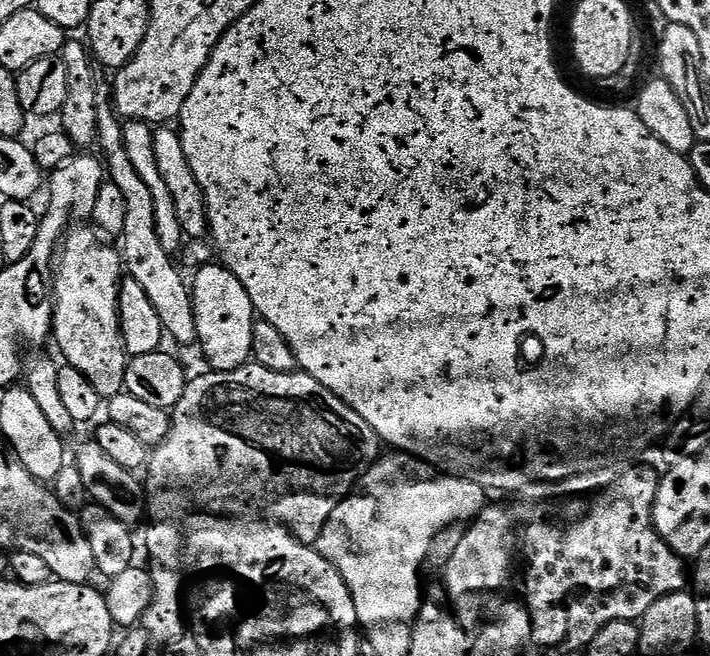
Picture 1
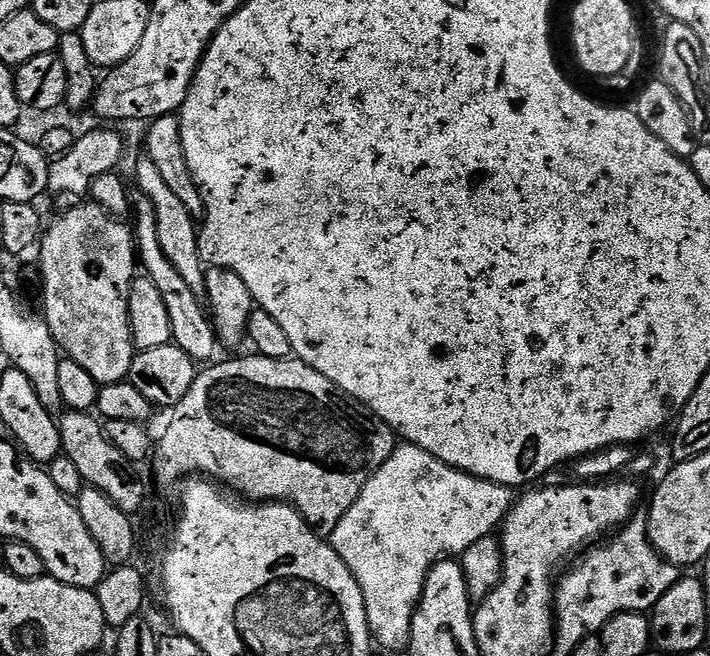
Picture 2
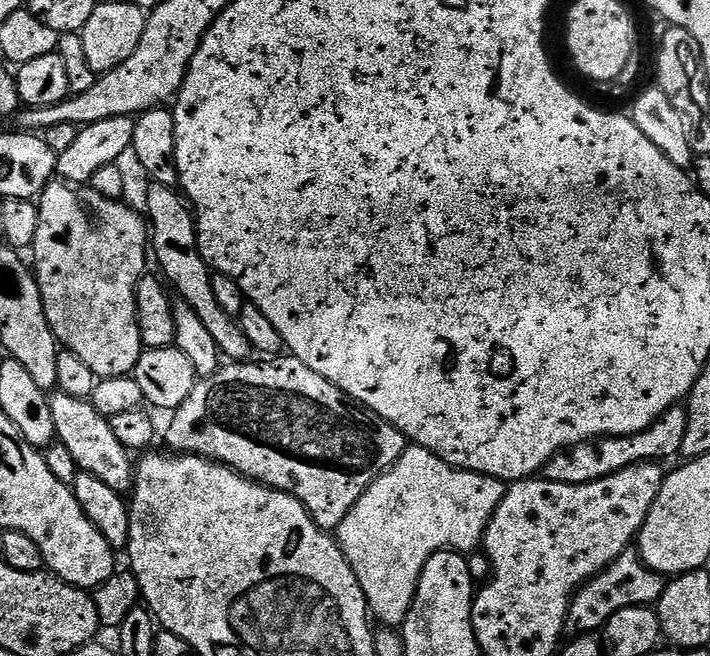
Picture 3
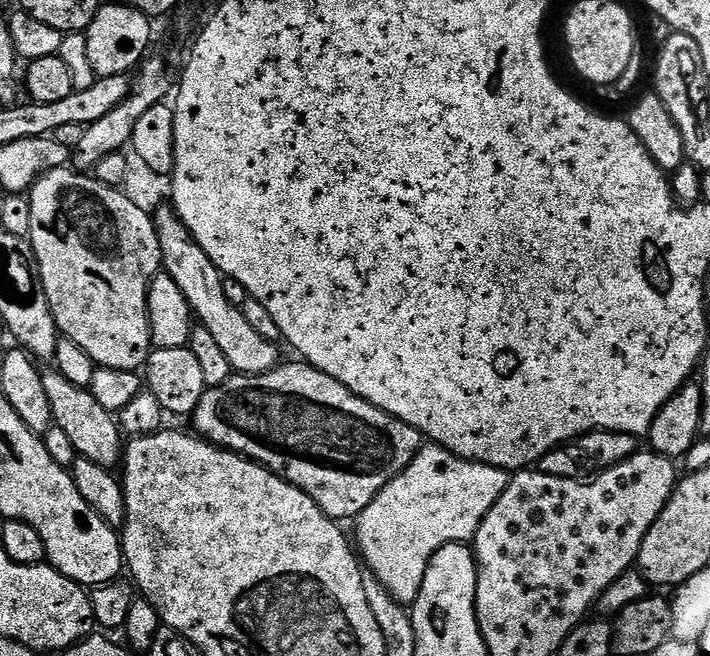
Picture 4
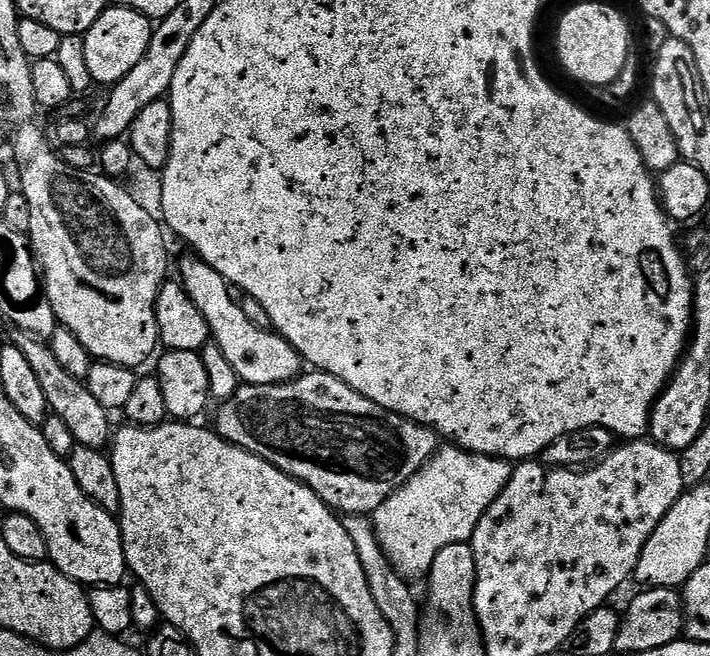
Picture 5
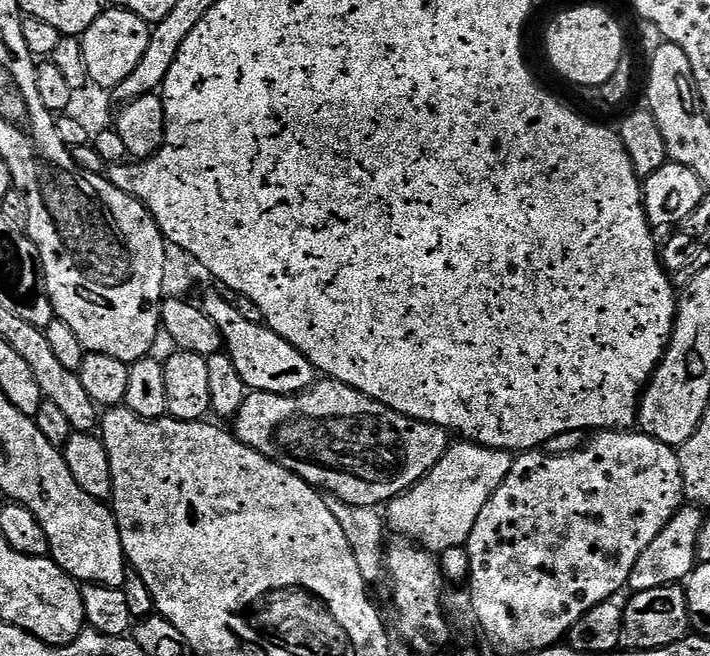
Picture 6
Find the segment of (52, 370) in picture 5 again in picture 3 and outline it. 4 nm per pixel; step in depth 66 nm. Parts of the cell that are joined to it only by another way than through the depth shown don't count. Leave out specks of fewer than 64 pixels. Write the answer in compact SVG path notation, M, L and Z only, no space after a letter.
M55 391L49 395L49 400L56 437L73 455L77 469L94 474L120 495L131 493L135 487L135 463L128 448L114 435L111 421L91 401L74 398L65 392Z

